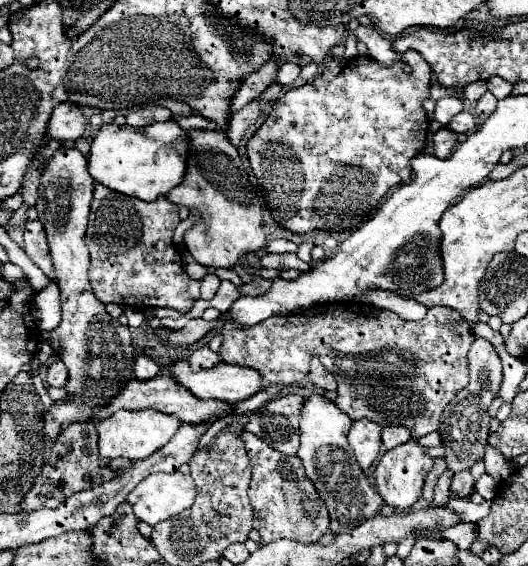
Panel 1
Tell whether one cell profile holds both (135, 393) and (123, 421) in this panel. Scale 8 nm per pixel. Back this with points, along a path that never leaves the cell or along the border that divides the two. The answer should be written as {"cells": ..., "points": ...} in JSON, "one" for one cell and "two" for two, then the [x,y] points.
{"cells":"two","points":[[97,421],[108,419],[120,410],[140,411],[141,409],[150,409],[160,411],[165,413],[165,415],[178,417],[182,424]]}

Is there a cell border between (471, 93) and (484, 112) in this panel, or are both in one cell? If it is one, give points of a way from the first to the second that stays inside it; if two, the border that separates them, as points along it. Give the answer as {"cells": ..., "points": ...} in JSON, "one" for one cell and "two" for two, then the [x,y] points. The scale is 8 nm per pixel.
{"cells":"two","points":[[475,104],[488,90]]}

